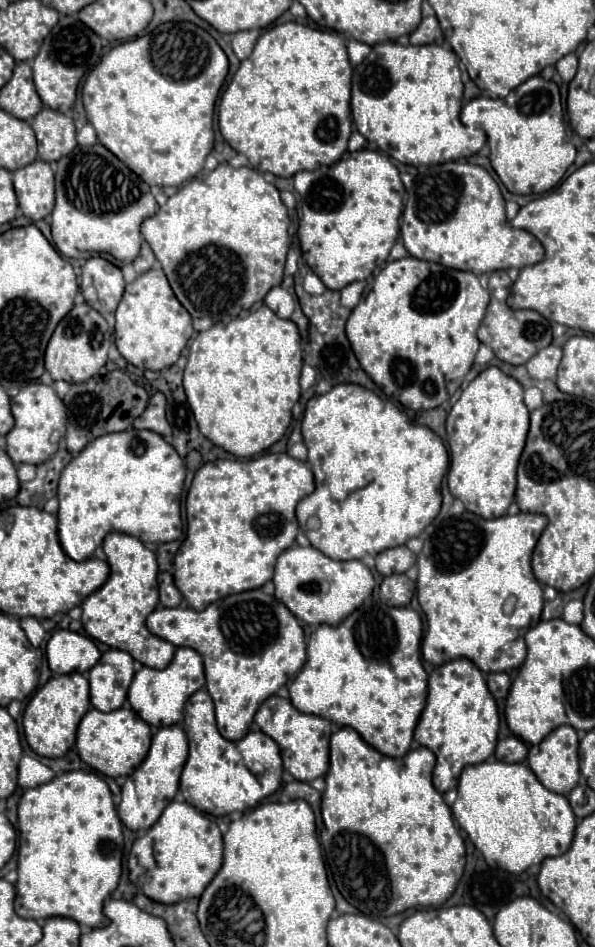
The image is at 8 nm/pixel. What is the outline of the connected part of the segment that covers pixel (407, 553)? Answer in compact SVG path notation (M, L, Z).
M404 545L386 549L386 551L376 555L376 569L382 575L406 573L414 563L416 563L416 555L408 547L404 547Z

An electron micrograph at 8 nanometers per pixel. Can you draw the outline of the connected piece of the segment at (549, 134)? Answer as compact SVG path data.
M540 75L530 77L516 89L514 105L508 105L506 99L497 103L497 99L477 97L464 105L460 120L464 125L474 125L486 131L492 167L510 193L532 195L550 191L562 181L566 169L574 163L576 147L564 122L558 85Z

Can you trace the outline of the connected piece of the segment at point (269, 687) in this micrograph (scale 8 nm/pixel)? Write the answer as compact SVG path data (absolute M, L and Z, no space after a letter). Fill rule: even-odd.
M262 589L218 599L204 611L160 607L146 619L146 627L172 645L192 647L202 655L205 687L216 705L216 725L220 735L230 741L242 739L250 731L260 703L292 681L306 663L302 627L284 603Z

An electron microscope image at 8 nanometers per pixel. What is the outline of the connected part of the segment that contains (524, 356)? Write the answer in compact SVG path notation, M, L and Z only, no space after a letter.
M506 271L490 273L488 289L490 289L492 299L486 309L484 321L477 331L477 337L494 351L494 355L500 361L506 361L512 365L524 365L534 353L538 353L540 349L550 345L550 341L552 341L550 321L544 319L538 311L512 311L506 302L508 294L510 294L510 285L512 285L512 279L506 275Z

